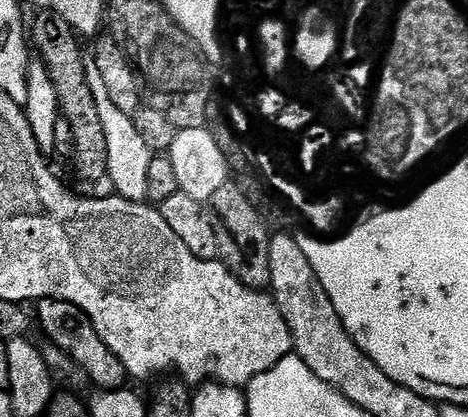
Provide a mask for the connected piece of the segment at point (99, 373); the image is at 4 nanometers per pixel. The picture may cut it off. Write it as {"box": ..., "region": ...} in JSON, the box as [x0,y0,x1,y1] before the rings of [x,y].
{"box":[37,299,129,391],"region":[[[40,299],[37,307],[39,307],[37,323],[38,326],[39,323],[43,326],[46,338],[53,346],[61,348],[87,374],[88,380],[92,384],[96,383],[99,391],[117,391],[126,384],[123,382],[128,382],[129,376],[125,365],[117,361],[117,357],[113,357],[105,341],[97,339],[97,329],[93,329],[93,321],[89,321],[89,317],[84,311],[77,309],[77,305],[60,299]]]}

